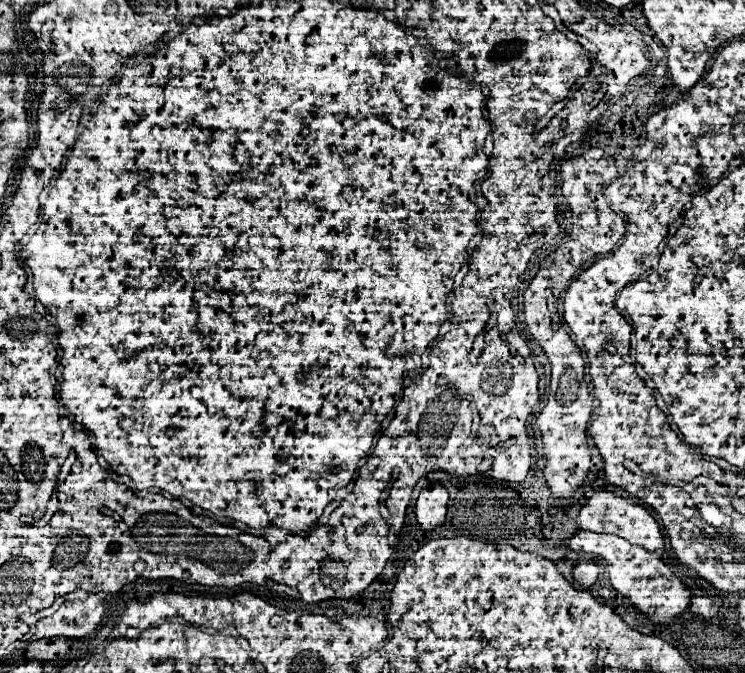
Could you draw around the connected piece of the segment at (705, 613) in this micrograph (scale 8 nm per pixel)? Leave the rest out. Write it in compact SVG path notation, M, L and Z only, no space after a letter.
M697 595L697 597L691 599L691 611L701 615L701 617L705 617L705 619L711 619L711 617L715 617L721 611L721 601Z

